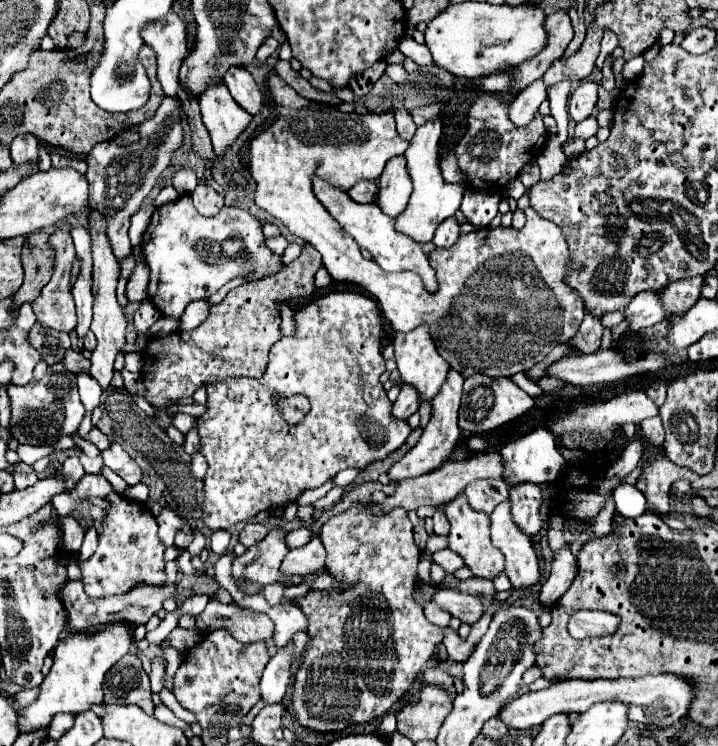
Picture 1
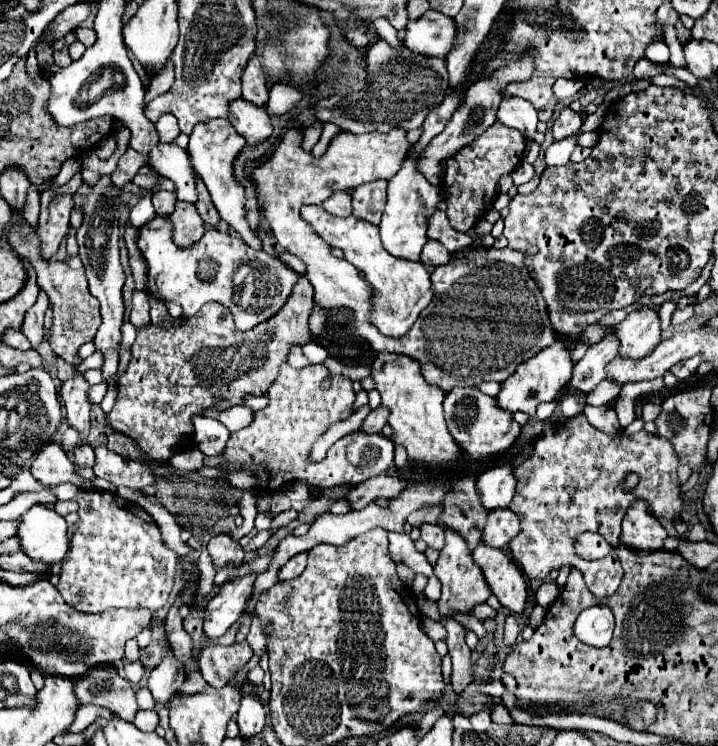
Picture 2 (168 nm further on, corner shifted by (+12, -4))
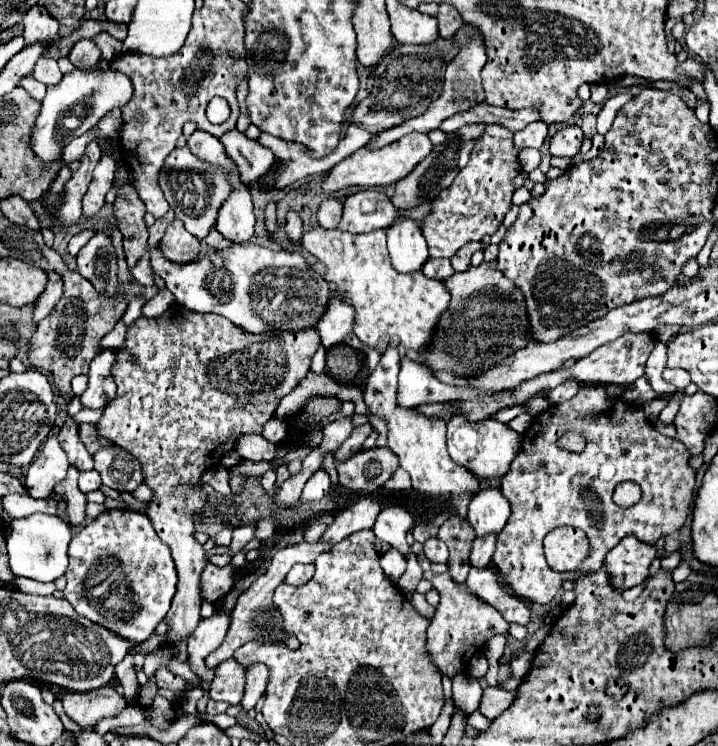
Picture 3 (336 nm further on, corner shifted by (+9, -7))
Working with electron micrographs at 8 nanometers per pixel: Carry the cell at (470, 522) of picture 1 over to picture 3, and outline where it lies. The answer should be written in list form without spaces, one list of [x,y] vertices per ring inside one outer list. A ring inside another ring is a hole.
[[[430,570],[423,573],[433,588],[439,590],[441,602],[437,606],[437,612],[427,628],[427,650],[433,656],[437,668],[441,674],[447,674],[449,678],[457,672],[465,672],[467,664],[473,654],[481,652],[485,648],[485,642],[493,638],[495,634],[507,634],[509,624],[503,620],[499,610],[495,610],[491,604],[483,602],[479,596],[471,594],[467,588],[467,582],[457,584],[449,572],[445,574],[433,574]]]

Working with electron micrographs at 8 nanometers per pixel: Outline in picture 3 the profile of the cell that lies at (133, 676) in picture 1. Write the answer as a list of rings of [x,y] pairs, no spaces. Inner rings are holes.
[[[103,686],[89,692],[67,692],[61,702],[65,714],[81,726],[91,726],[101,718],[119,716],[129,706],[115,686]]]

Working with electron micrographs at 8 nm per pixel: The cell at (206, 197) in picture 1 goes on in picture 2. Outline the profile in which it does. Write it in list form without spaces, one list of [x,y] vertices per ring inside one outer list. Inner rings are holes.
[[[176,203],[170,221],[174,229],[174,243],[178,247],[192,247],[204,235],[204,221],[200,219],[196,207],[192,207],[190,203]]]

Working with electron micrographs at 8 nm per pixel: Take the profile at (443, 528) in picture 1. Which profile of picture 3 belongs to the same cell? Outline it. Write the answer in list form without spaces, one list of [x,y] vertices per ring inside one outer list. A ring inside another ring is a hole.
[[[437,536],[429,538],[425,542],[425,548],[423,548],[425,556],[431,560],[431,562],[447,562],[449,558],[449,550],[447,550],[447,544],[441,542]]]

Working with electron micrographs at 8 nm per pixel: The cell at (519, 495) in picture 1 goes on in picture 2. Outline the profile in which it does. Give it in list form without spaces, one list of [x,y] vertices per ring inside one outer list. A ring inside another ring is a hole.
[[[496,509],[488,515],[488,523],[484,527],[482,541],[488,543],[488,547],[504,549],[506,543],[520,531],[520,521],[510,509]]]

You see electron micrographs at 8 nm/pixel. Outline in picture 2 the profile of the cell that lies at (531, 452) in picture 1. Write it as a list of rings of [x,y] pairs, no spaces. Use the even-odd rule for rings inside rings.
[[[500,465],[484,471],[476,479],[476,493],[480,495],[480,503],[488,507],[488,511],[508,507],[514,497],[516,477],[512,473],[512,465]]]

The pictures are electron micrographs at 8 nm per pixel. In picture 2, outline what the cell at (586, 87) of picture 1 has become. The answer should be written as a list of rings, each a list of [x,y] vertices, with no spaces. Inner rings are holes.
[[[566,107],[560,117],[554,121],[552,125],[552,137],[554,141],[562,141],[562,139],[568,139],[568,137],[574,137],[578,133],[582,125],[582,117],[578,113],[574,113],[570,107]]]

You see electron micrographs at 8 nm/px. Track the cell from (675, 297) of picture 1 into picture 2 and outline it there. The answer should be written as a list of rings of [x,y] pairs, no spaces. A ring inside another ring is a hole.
[[[650,307],[632,311],[614,331],[620,339],[618,355],[624,359],[642,359],[662,341],[658,311]]]

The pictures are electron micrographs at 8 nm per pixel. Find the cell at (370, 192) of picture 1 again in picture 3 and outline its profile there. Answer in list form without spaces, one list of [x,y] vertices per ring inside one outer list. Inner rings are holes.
[[[325,198],[317,212],[317,222],[323,228],[337,228],[343,216],[343,204],[337,198]]]

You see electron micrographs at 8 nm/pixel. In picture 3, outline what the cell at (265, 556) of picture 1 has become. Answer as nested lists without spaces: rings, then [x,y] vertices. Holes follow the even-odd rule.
[[[215,612],[209,618],[203,618],[191,638],[187,640],[189,646],[189,662],[191,670],[201,678],[213,678],[213,672],[205,666],[207,654],[211,654],[225,638],[231,624],[231,612]]]

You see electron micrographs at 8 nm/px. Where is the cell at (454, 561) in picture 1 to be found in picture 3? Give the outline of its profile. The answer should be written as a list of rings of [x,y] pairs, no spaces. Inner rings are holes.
[[[389,548],[381,556],[381,566],[383,566],[387,578],[391,578],[393,582],[397,582],[403,576],[405,568],[407,568],[407,558],[397,548]]]

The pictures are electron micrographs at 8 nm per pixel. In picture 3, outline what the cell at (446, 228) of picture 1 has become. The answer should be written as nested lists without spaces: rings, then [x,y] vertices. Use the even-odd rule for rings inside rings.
[[[429,258],[429,260],[423,264],[421,272],[423,272],[427,278],[441,280],[441,282],[443,282],[445,278],[449,278],[451,274],[455,274],[455,270],[453,270],[453,266],[451,266],[451,260],[447,260],[447,258]]]

